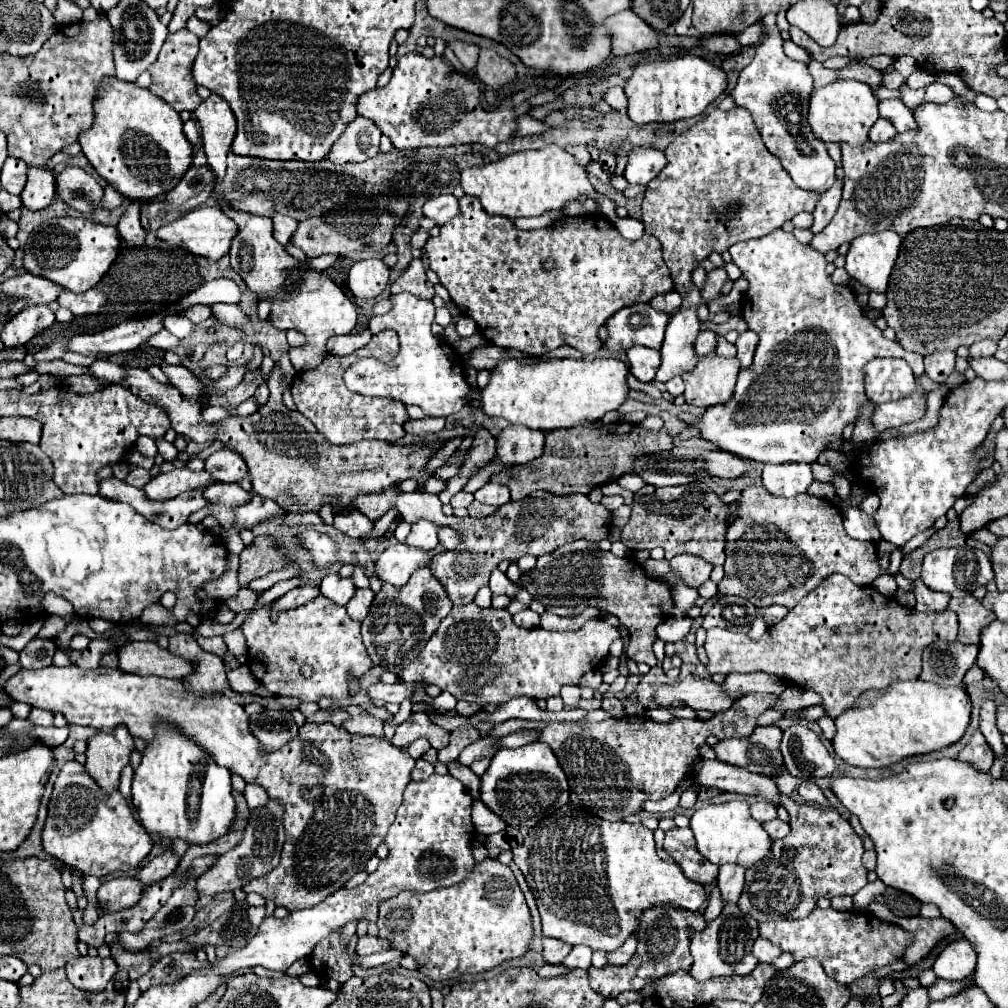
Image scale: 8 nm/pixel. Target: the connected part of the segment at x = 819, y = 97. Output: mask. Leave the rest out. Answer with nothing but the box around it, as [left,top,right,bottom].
[808,81,880,145]

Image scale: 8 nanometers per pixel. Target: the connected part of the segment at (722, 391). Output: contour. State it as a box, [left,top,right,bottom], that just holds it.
[682,355,738,407]

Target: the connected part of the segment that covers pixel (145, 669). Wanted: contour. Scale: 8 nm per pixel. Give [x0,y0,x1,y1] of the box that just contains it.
[118,641,192,679]

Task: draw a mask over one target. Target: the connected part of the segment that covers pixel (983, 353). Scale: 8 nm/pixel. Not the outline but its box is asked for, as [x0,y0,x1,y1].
[970,339,996,359]

